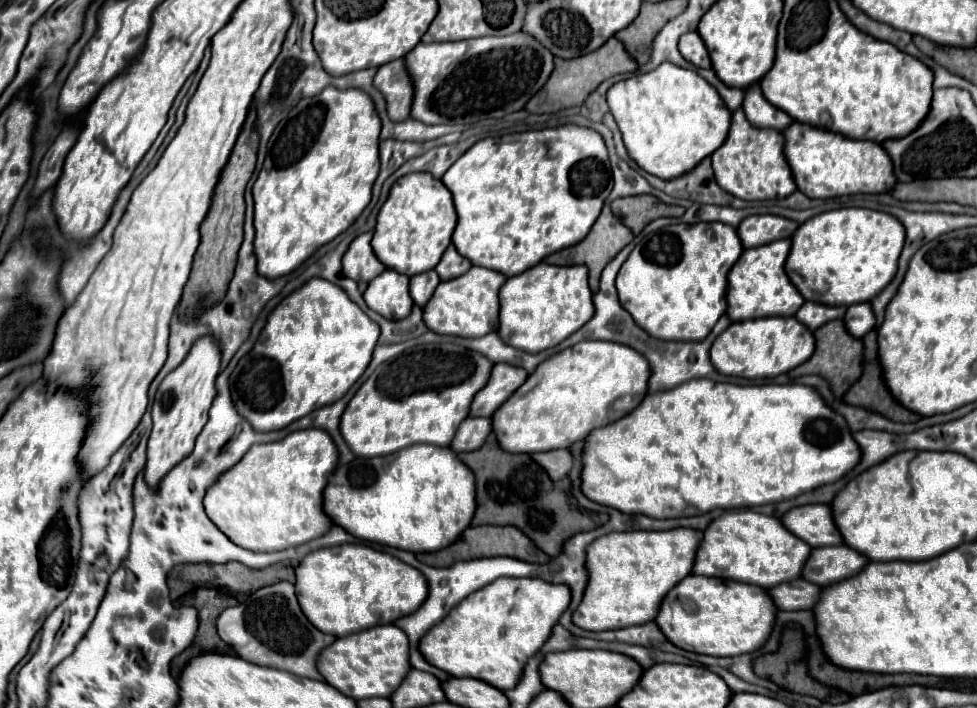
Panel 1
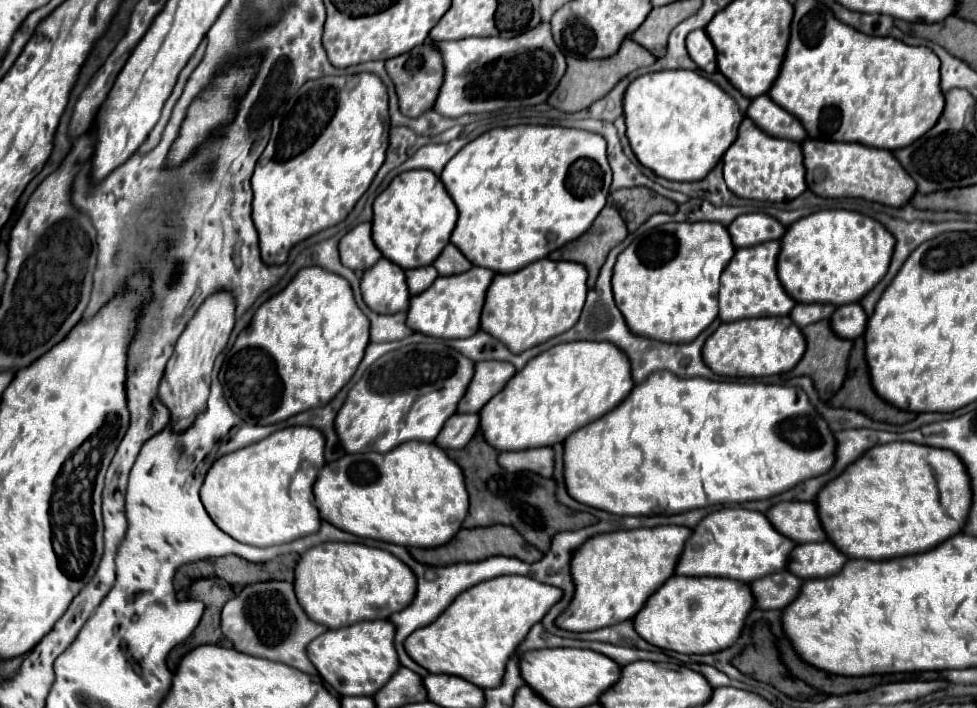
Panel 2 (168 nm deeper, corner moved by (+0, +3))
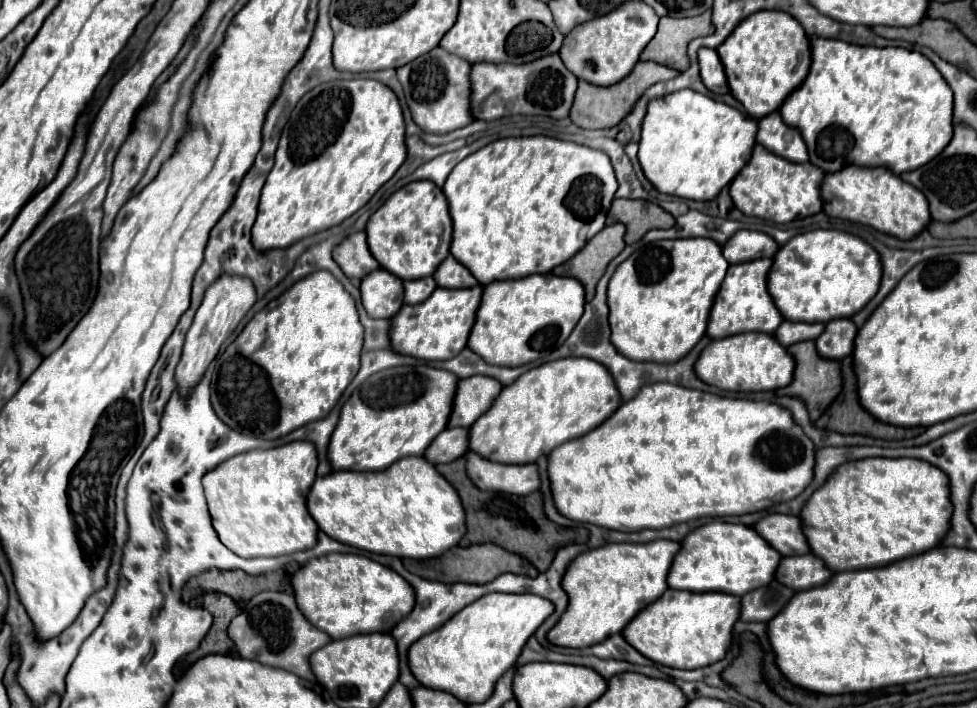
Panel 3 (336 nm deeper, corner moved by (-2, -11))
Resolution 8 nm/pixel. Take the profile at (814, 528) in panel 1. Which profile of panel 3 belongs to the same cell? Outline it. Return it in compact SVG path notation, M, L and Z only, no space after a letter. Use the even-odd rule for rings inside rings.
M766 515L754 529L784 557L810 553L810 545L802 533L802 521L794 515Z

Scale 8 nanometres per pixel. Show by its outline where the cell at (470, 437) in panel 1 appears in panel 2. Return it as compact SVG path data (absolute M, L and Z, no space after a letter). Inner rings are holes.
M454 413L446 423L440 435L436 437L436 445L442 449L462 449L478 431L478 415L460 415Z

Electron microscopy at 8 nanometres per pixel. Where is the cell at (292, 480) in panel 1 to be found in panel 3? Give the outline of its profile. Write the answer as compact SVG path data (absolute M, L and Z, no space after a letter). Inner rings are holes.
M308 441L248 451L220 463L202 479L218 539L240 557L278 557L312 549L318 525L306 509L306 495L316 479L316 469L318 453Z

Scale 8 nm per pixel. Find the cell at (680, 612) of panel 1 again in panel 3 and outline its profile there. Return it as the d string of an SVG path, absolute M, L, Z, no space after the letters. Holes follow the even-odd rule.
M666 589L660 599L650 603L638 619L632 619L622 635L644 657L672 665L712 665L724 659L730 647L732 627L740 617L740 597L726 593L690 593Z

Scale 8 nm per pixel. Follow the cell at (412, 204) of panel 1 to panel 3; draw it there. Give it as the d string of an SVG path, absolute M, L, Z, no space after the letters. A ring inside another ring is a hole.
M430 181L404 185L368 219L366 235L370 253L382 269L398 275L400 279L420 279L432 275L450 253L452 243L452 219L448 215L448 201L442 189Z

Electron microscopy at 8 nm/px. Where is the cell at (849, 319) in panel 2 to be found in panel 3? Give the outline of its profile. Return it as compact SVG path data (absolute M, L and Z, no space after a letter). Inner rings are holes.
M834 319L826 325L826 331L816 339L818 353L822 357L842 361L844 357L852 355L856 335L858 327L852 319Z

